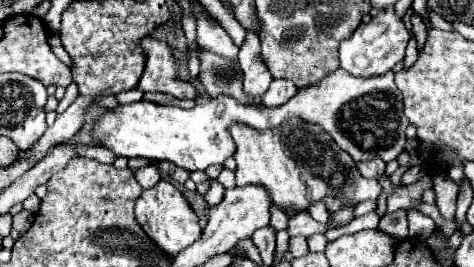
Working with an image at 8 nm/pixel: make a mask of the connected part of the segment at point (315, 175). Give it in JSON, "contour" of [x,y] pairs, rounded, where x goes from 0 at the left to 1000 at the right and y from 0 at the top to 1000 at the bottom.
{"contour":[[[610,442],[597,472],[580,472],[580,487],[538,487],[530,472],[496,464],[487,472],[487,509],[500,539],[492,577],[500,607],[500,697],[559,697],[584,772],[639,794],[652,764],[673,757],[686,734],[711,734],[724,757],[753,772],[766,749],[795,749],[804,719],[800,682],[766,667],[753,644],[745,592],[719,562],[677,472],[639,457],[639,442]]]}

